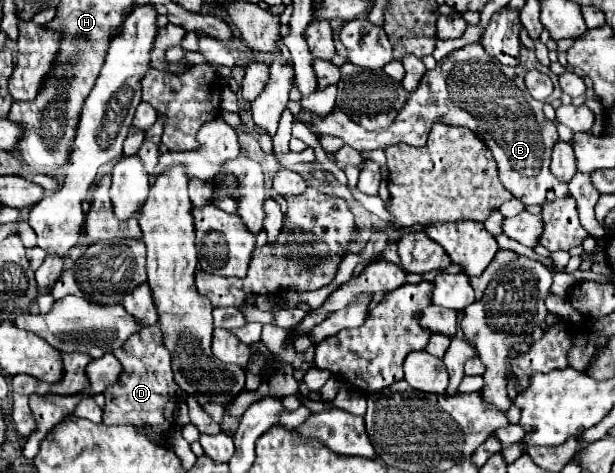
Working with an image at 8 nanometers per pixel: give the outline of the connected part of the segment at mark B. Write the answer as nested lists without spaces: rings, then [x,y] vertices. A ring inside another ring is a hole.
[[[521,45],[519,51],[519,63],[517,67],[505,67],[495,61],[463,61],[467,59],[463,53],[465,49],[457,49],[453,55],[449,55],[443,63],[437,63],[433,71],[425,71],[421,77],[421,83],[417,91],[413,91],[405,103],[405,107],[399,111],[397,119],[391,127],[379,129],[377,135],[373,131],[365,131],[357,123],[349,119],[341,109],[333,109],[327,117],[319,119],[311,113],[301,111],[297,115],[299,121],[311,121],[315,125],[315,131],[319,135],[337,135],[347,145],[351,145],[357,151],[373,151],[383,149],[387,145],[395,143],[407,143],[407,145],[425,145],[429,129],[435,121],[447,123],[447,125],[461,125],[477,133],[485,145],[491,149],[497,167],[499,167],[499,179],[525,205],[541,205],[545,201],[553,201],[557,197],[567,197],[569,189],[565,181],[559,181],[549,171],[551,161],[551,149],[553,143],[559,139],[555,123],[547,121],[543,115],[543,101],[537,101],[529,95],[525,87],[525,73],[531,69],[537,69],[541,73],[547,73],[555,77],[549,67],[543,67],[535,53]]]

